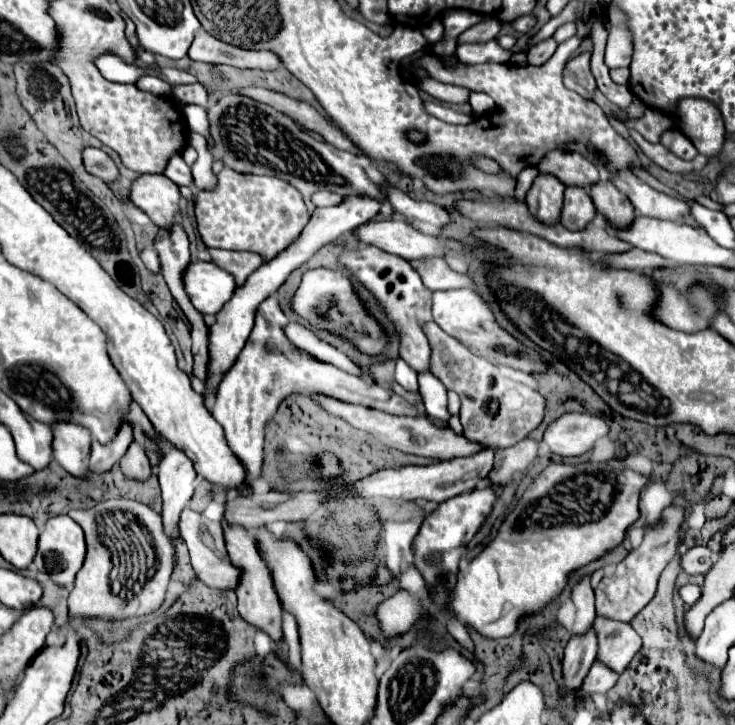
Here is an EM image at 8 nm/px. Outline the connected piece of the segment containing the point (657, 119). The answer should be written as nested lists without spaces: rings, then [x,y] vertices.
[[[648,108],[640,118],[626,118],[624,124],[640,132],[648,142],[658,142],[664,130],[676,126],[670,114],[662,114],[660,110],[654,110],[654,108]]]

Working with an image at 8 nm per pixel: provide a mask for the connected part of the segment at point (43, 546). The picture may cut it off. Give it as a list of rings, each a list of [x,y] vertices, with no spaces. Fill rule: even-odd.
[[[54,516],[46,522],[38,538],[38,554],[34,564],[50,574],[56,584],[72,586],[86,554],[84,532],[70,516]]]

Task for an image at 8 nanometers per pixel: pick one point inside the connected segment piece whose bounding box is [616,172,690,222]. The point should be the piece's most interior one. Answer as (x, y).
(648, 202)

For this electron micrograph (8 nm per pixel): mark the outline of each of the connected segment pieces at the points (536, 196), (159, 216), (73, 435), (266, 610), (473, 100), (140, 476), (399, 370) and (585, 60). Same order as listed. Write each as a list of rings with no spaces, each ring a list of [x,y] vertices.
[[[538,174],[526,196],[526,204],[532,216],[536,216],[536,220],[542,224],[556,224],[556,220],[560,220],[564,190],[566,186],[560,184],[556,176]]]
[[[144,174],[134,180],[130,200],[142,208],[160,228],[170,228],[180,212],[182,194],[172,180],[162,174]]]
[[[56,424],[52,426],[54,432],[54,460],[62,464],[66,472],[70,472],[76,478],[88,478],[88,456],[90,456],[90,444],[92,438],[86,428],[80,428],[78,424]]]
[[[222,520],[224,524],[224,536],[226,536],[226,546],[228,546],[228,554],[232,558],[232,564],[240,566],[242,578],[240,584],[236,588],[238,594],[238,612],[244,620],[248,620],[248,624],[252,624],[254,628],[266,632],[274,642],[282,642],[282,608],[280,608],[280,600],[278,594],[272,586],[272,578],[270,572],[264,564],[264,560],[260,558],[258,550],[256,550],[256,538],[252,532],[240,528],[240,526],[230,526]]]
[[[472,92],[470,94],[470,104],[472,104],[474,114],[478,114],[478,116],[494,110],[494,100],[488,94],[482,94],[482,92]]]
[[[132,442],[128,452],[124,454],[124,460],[120,460],[120,468],[122,468],[122,474],[134,482],[146,482],[152,476],[148,456],[136,442]]]
[[[402,358],[396,360],[396,382],[406,390],[418,390],[416,372],[412,372],[412,368],[408,368],[408,364],[402,362]]]
[[[588,52],[576,56],[574,60],[570,60],[566,64],[564,84],[566,84],[566,88],[578,92],[580,96],[592,98],[592,94],[596,92],[596,82],[590,72],[590,54]]]

